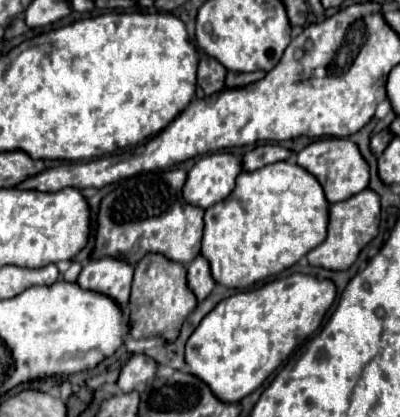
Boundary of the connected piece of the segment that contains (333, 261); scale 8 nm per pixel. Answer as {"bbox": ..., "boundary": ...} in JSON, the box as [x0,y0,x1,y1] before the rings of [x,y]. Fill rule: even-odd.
{"bbox":[307,188,381,270],"boundary":[[[367,188],[355,194],[355,198],[347,198],[347,202],[335,202],[329,208],[329,232],[325,242],[313,248],[307,254],[311,266],[321,266],[327,270],[347,270],[359,256],[359,252],[377,236],[379,230],[379,214],[381,214],[381,198],[375,190]]]}

